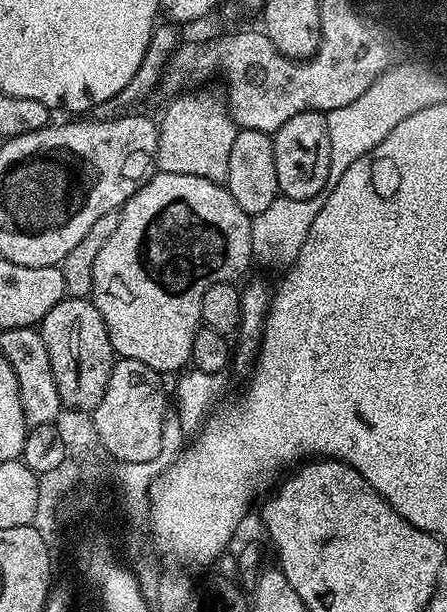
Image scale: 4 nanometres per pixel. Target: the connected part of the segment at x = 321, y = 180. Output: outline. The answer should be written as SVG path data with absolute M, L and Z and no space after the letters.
M310 110L285 120L273 135L273 156L277 164L277 184L282 197L293 200L309 200L320 197L328 189L329 128L327 119L320 111Z

